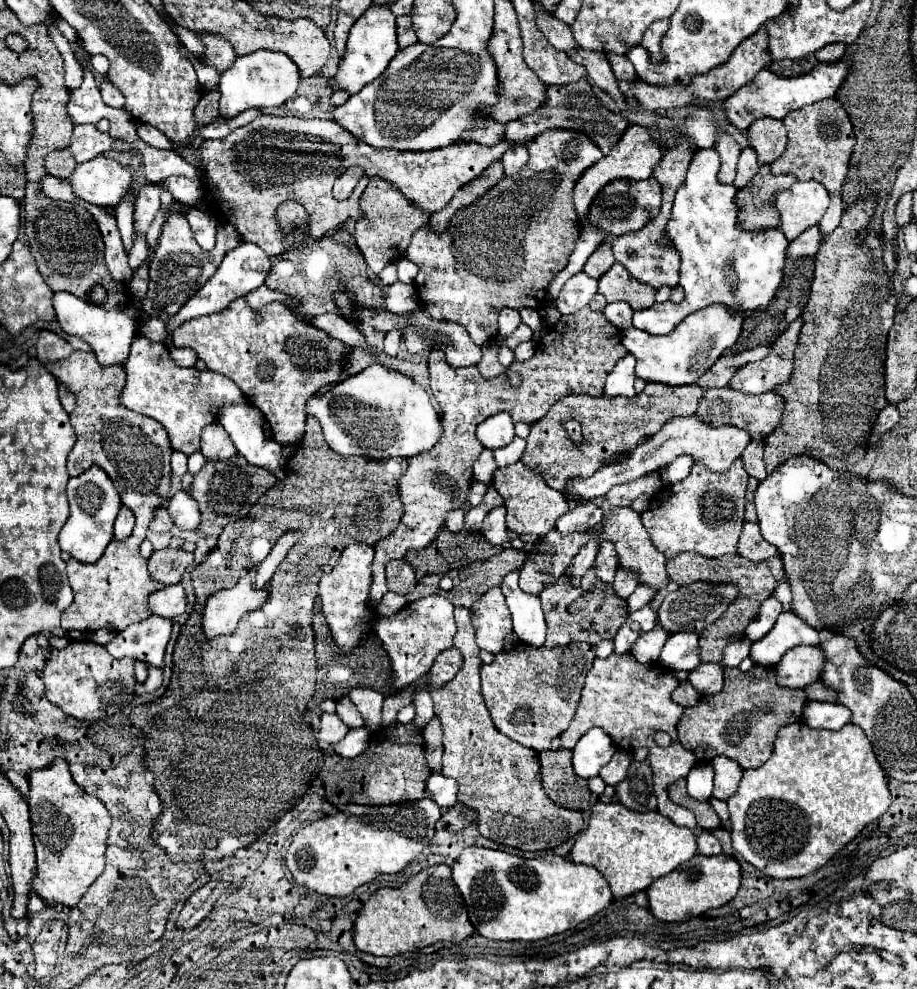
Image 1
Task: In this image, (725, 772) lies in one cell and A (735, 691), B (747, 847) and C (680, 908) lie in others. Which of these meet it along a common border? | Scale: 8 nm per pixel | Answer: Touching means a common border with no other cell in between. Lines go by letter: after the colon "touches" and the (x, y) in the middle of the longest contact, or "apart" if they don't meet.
A: touches (729, 757)
B: touches (738, 785)
C: apart

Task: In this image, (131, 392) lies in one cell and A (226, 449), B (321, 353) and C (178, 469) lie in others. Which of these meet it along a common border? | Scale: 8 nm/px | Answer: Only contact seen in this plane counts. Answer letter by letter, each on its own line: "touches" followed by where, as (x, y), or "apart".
A: touches (202, 431)
B: touches (233, 381)
C: touches (180, 452)

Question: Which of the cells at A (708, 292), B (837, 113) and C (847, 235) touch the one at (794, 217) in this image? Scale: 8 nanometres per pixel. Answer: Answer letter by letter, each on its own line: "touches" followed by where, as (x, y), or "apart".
A: touches (783, 234)
B: touches (825, 189)
C: apart

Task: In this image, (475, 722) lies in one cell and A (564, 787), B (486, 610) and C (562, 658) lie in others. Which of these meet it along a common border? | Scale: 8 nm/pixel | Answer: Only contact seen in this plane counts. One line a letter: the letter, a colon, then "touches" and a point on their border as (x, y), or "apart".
A: touches (545, 790)
B: touches (474, 630)
C: touches (493, 721)

